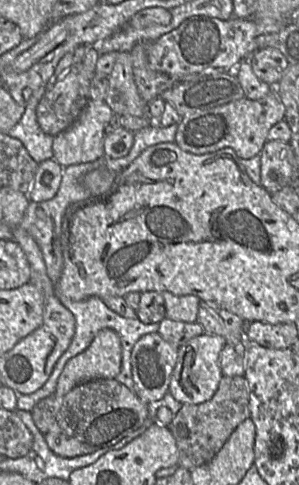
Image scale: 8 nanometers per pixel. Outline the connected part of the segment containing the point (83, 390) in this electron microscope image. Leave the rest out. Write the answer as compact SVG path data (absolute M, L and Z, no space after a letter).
M116 378L83 382L63 396L52 394L39 401L31 413L49 448L64 458L85 456L117 444L139 429L149 415L147 405Z

